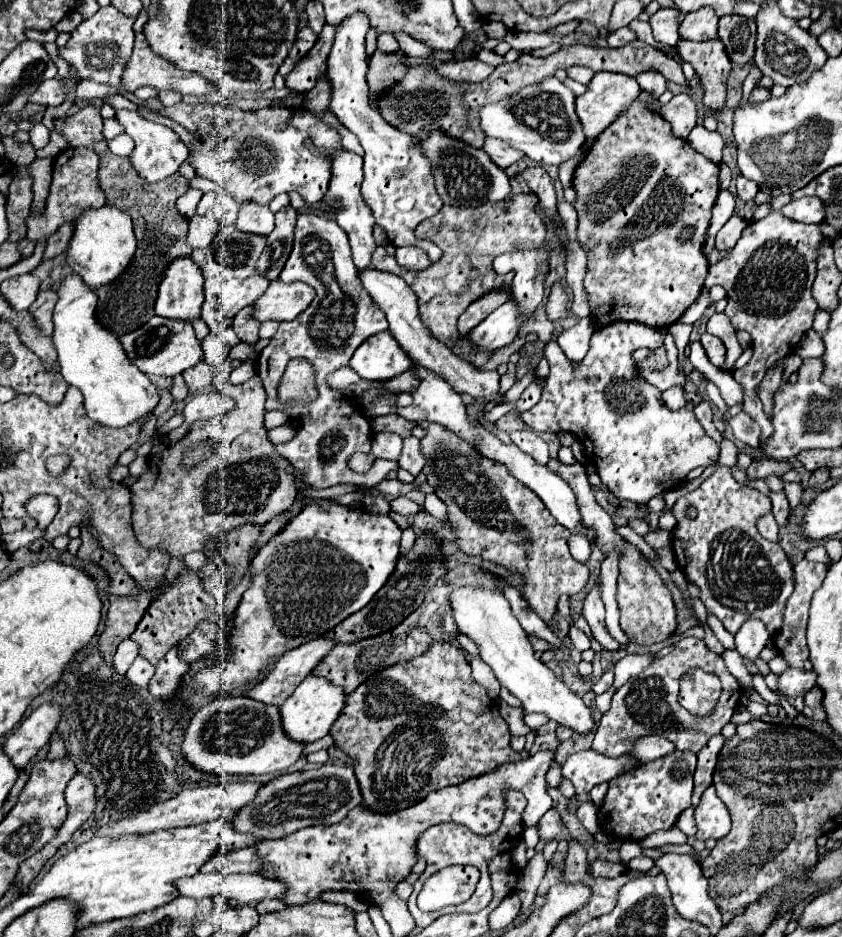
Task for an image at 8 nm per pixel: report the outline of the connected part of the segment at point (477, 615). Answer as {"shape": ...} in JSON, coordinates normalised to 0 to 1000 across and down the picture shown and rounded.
{"shape":[[[546,625],[534,634],[532,640],[546,674],[565,685],[570,702],[584,713],[591,728],[603,734],[606,741],[620,747],[625,762],[644,760],[653,768],[660,768],[665,775],[675,775],[679,781],[691,785],[698,785],[708,777],[705,760],[694,751],[694,747],[684,743],[665,724],[658,721],[648,709],[634,700],[627,677],[608,655],[606,642],[594,630]]]}

